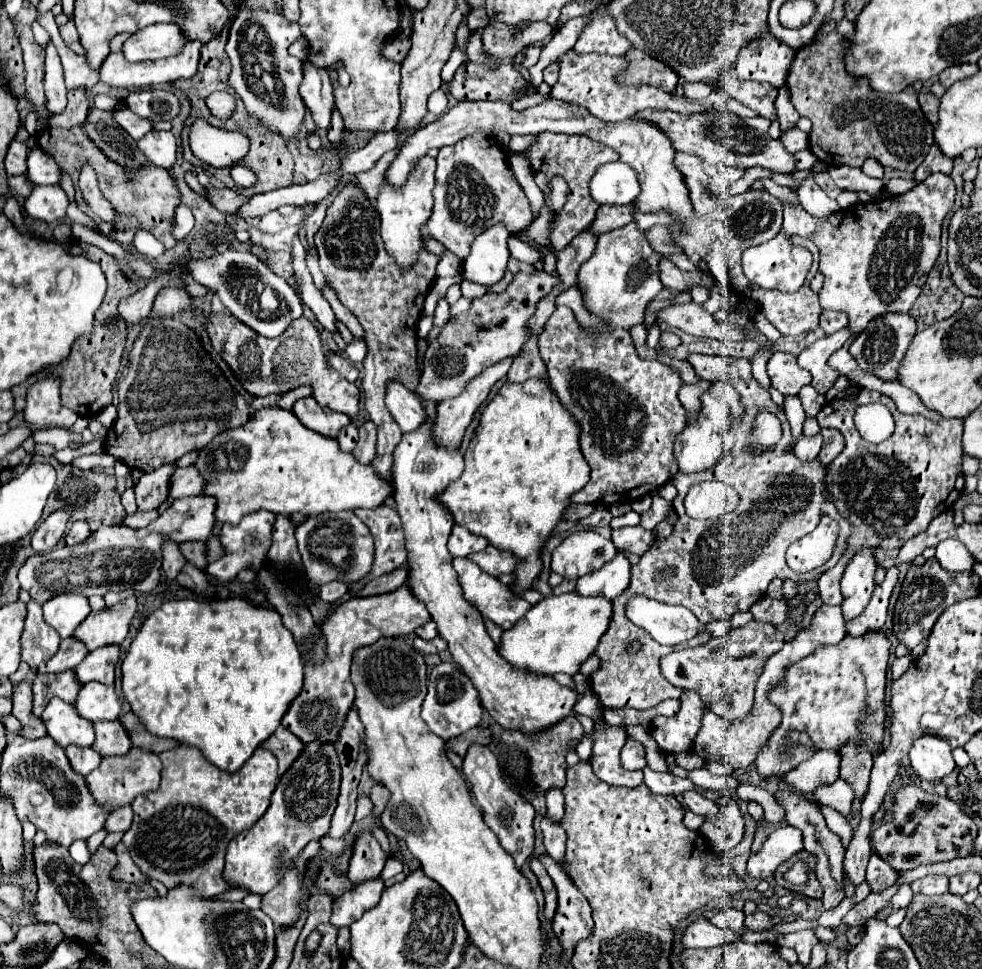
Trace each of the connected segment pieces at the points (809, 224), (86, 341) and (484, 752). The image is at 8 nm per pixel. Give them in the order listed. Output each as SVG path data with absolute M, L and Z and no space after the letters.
M935 172L929 178L925 178L917 188L911 192L905 192L901 196L889 196L879 198L869 204L855 204L851 208L839 210L831 218L815 218L807 214L801 206L785 206L785 224L781 234L797 234L797 236L811 236L811 242L817 244L821 262L819 270L825 276L823 288L819 292L819 302L825 310L837 310L845 312L849 316L851 330L861 332L873 318L883 316L887 312L909 312L913 302L917 300L921 286L933 268L939 248L941 248L941 228L943 220L949 214L949 210L955 204L955 184L949 174Z
M75 240L75 242L71 242L69 252L71 254L83 254L89 260L97 260L101 264L105 276L107 276L109 288L107 288L103 306L95 314L93 336L75 340L75 346L71 348L67 362L61 362L57 368L41 370L37 376L39 376L39 380L45 376L59 378L61 380L61 402L63 402L63 406L75 410L79 416L93 418L99 414L99 410L103 410L105 406L111 404L111 388L113 388L115 374L117 374L119 364L121 364L121 356L125 352L125 338L127 338L127 322L121 318L117 308L119 308L121 298L127 298L127 296L137 292L137 286L125 278L125 274L117 266L115 258L105 254L101 248L85 244L81 240Z
M471 744L465 758L463 758L463 766L461 772L465 776L465 780L471 784L471 792L477 800L477 804L483 810L483 818L485 824L497 834L501 846L505 848L507 854L511 854L515 858L515 864L521 868L531 852L533 852L533 816L535 810L529 802L525 802L503 778L497 758L491 754L491 750L487 746L481 744Z

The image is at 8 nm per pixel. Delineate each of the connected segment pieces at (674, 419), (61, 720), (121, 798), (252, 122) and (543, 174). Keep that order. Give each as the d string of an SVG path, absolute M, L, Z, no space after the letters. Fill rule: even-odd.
M557 306L553 316L549 318L545 332L539 336L539 352L547 366L551 392L571 412L581 428L581 452L591 466L591 480L571 496L575 504L633 502L661 488L675 476L677 470L671 442L689 420L687 408L677 398L681 378L675 370L657 360L639 358L627 330L587 334L587 330L583 330L583 326L575 320L573 312L567 306Z
M53 698L41 714L43 724L47 726L47 734L59 742L59 746L91 746L95 742L93 722L83 718L75 704L63 702L61 698Z
M131 748L123 756L105 756L101 764L87 776L89 790L97 798L99 804L107 806L109 810L131 804L137 794L145 794L151 790L157 790L159 786L159 772L161 772L161 760L155 752L147 752L141 748Z
M197 76L195 80L191 78L191 80L187 80L187 82L175 82L173 86L175 86L175 88L181 88L181 92L191 92L191 115L186 119L185 126L181 132L181 146L183 149L183 157L186 161L191 163L193 166L205 166L209 172L213 173L215 177L221 180L228 188L238 190L238 186L230 177L228 169L218 169L203 164L192 153L189 145L189 132L193 120L201 116L212 126L224 128L230 131L237 130L243 132L243 134L251 140L251 150L249 150L249 154L243 158L242 163L249 162L251 170L259 170L259 182L257 182L255 186L245 188L245 191L240 191L239 193L244 193L245 195L250 196L253 194L280 189L283 188L283 186L291 186L291 184L293 184L293 156L291 156L291 152L289 152L289 148L287 148L287 142L285 142L283 138L275 136L275 134L271 134L269 130L263 130L263 126L259 126L259 120L254 116L249 116L249 114L247 114L245 106L239 96L234 95L236 99L236 109L231 118L227 120L220 120L211 114L205 102L207 94L209 94L209 92L213 92L213 78L211 78L211 76ZM199 92L203 92L203 96L199 96ZM187 124L189 124L189 132L187 132Z
M541 132L541 134L537 134L537 140L527 150L523 150L519 156L523 156L529 162L529 166L533 168L535 184L541 188L541 192L545 196L551 192L549 182L553 176L565 178L565 182L569 186L567 202L561 210L555 212L555 218L551 220L551 234L549 234L553 250L563 250L581 230L585 230L595 220L595 212L597 212L599 204L591 198L591 192L589 192L591 176L595 174L597 166L619 160L619 154L615 150L611 150L609 146L603 146L601 142L595 142L587 136Z

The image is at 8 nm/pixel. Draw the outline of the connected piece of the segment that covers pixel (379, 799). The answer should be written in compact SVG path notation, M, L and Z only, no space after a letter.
M375 784L375 786L371 788L369 798L371 798L371 802L375 804L373 816L379 816L379 814L385 810L385 804L387 804L387 798L389 798L389 790L387 790L383 784Z

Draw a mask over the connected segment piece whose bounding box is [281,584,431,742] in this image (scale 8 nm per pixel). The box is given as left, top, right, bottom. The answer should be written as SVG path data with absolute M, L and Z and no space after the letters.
M403 584L395 592L379 596L367 596L367 598L351 596L323 624L321 632L327 640L327 658L321 666L313 666L309 660L305 660L303 692L299 694L299 698L295 698L295 702L291 702L281 724L287 730L291 730L295 736L299 736L303 742L313 742L313 740L333 742L355 698L355 688L349 680L349 664L353 650L369 646L383 636L387 638L409 636L415 628L427 622L431 622L427 606L413 596L413 590L407 584Z

